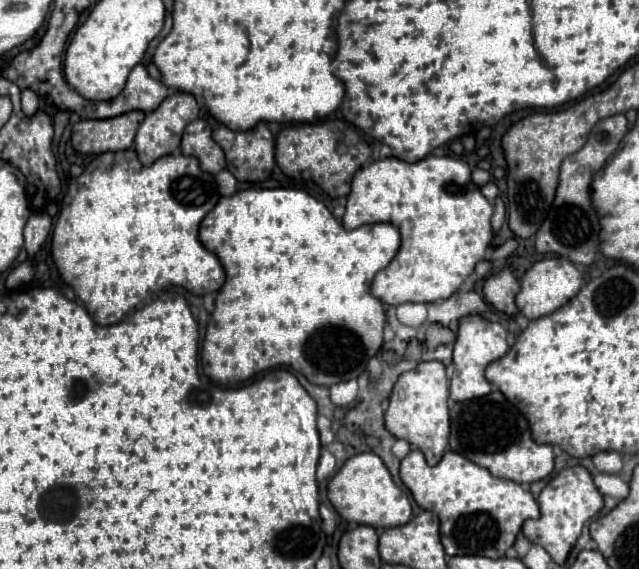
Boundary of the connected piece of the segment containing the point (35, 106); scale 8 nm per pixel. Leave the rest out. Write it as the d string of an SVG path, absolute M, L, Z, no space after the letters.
M23 90L21 92L21 104L23 104L23 112L27 116L33 116L39 110L39 98L33 90Z

